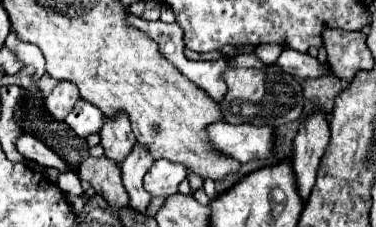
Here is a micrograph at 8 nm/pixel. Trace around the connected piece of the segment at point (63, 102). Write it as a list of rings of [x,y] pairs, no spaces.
[[[59,81],[57,87],[51,91],[51,95],[47,97],[45,107],[47,107],[47,111],[55,119],[63,121],[67,117],[67,113],[73,109],[73,105],[75,105],[77,99],[79,99],[77,85],[71,83],[71,81]]]

